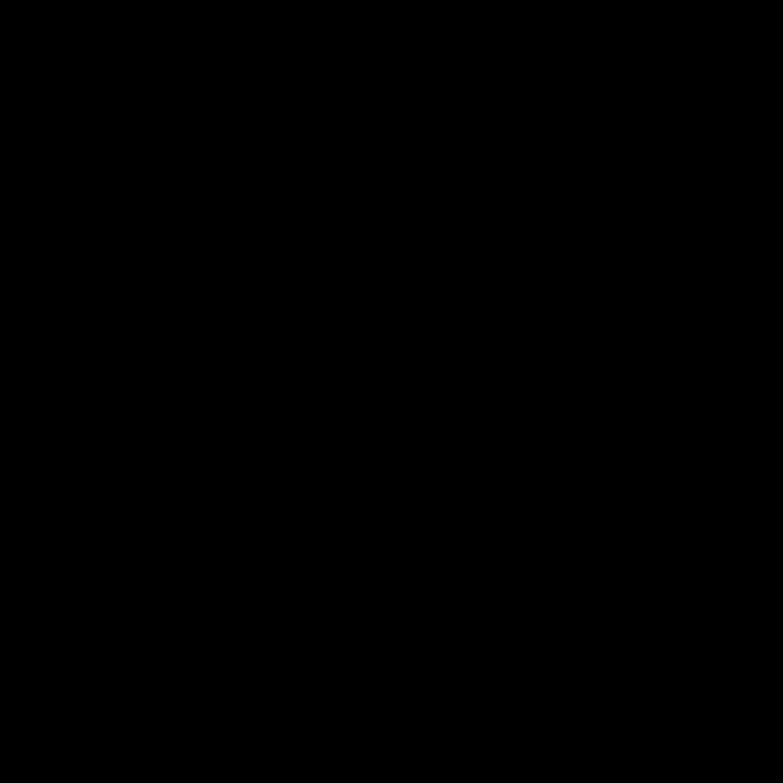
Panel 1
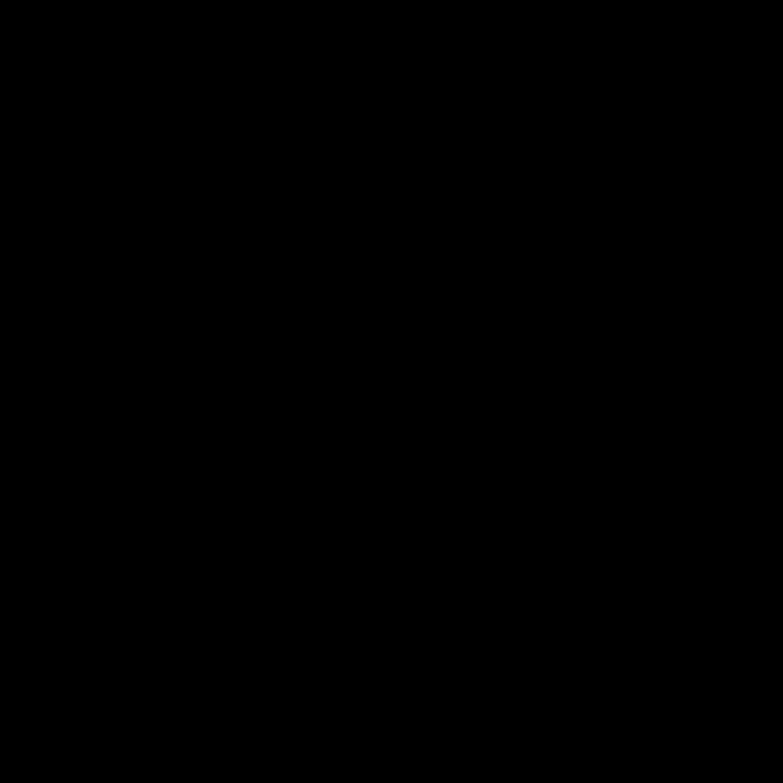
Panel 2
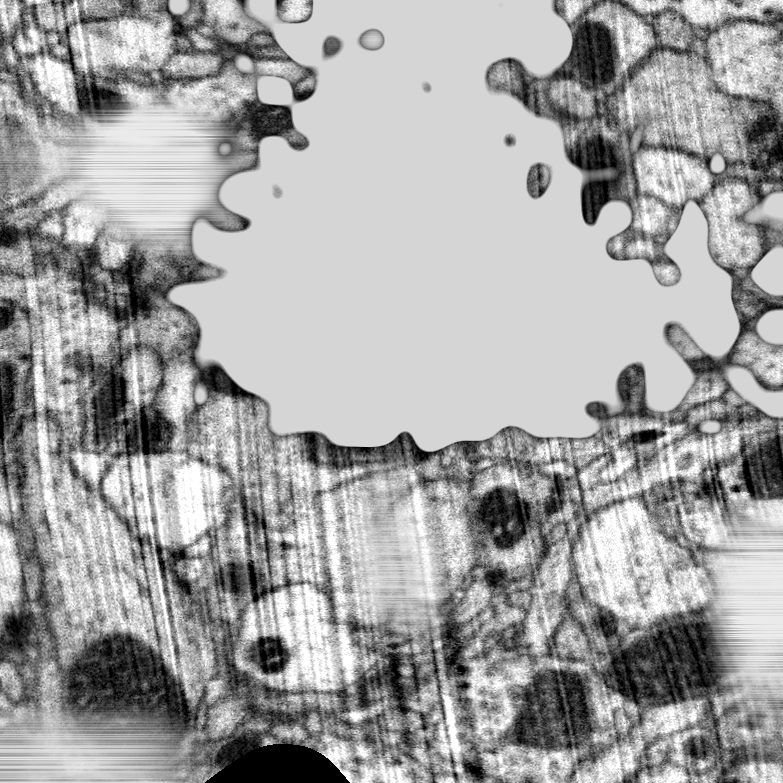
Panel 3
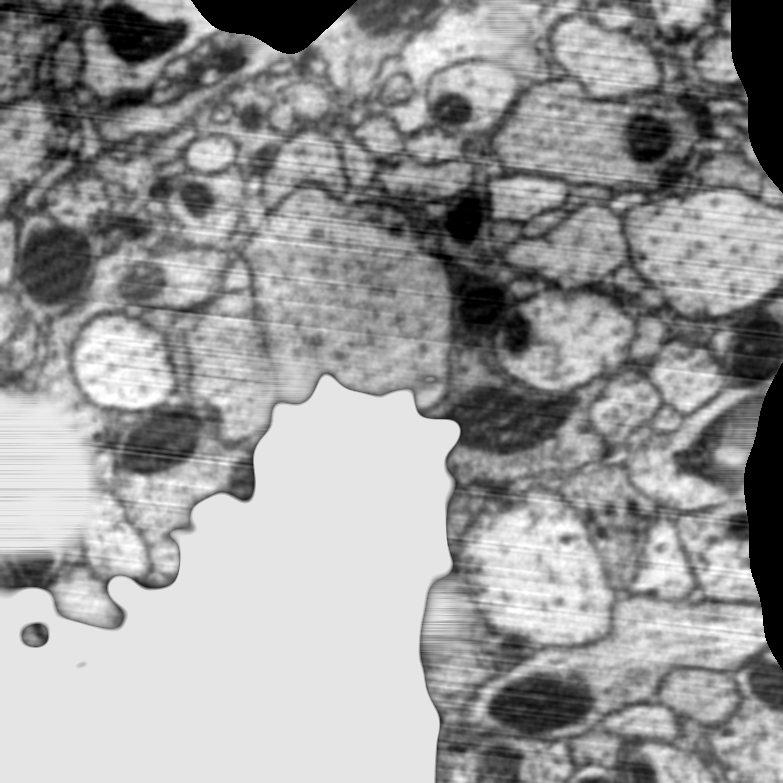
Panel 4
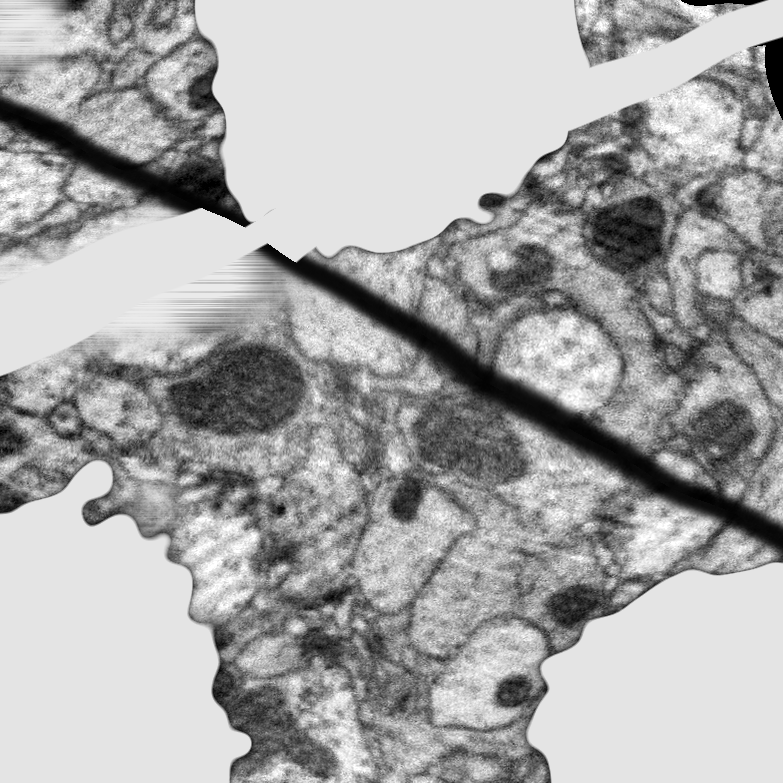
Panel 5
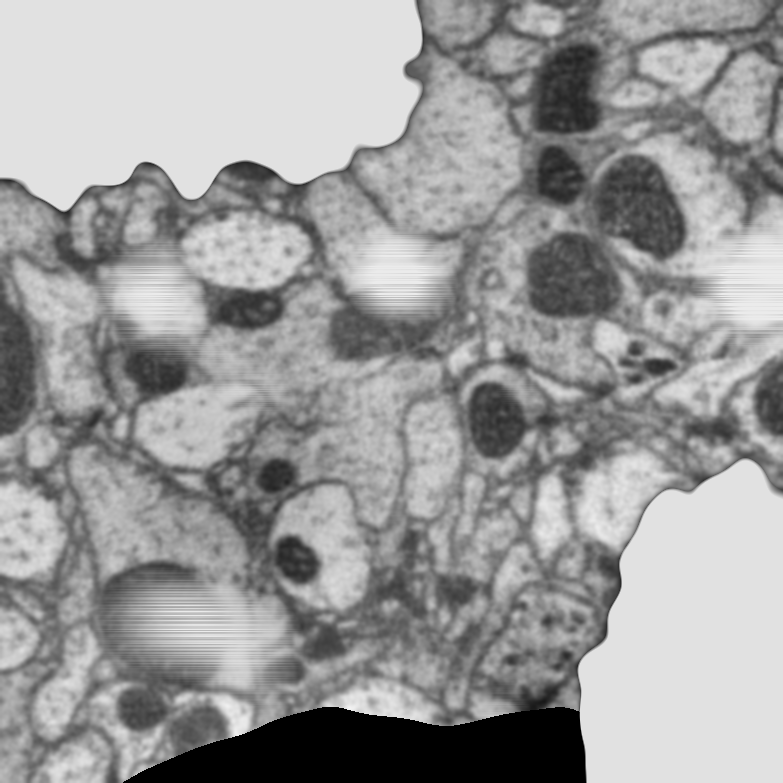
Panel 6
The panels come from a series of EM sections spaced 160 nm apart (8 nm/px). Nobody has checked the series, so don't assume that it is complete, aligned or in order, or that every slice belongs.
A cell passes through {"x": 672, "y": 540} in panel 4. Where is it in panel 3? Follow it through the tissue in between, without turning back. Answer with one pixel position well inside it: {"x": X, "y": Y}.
{"x": 702, "y": 519}

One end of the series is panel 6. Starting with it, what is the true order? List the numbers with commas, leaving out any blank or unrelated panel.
6, 3, 5, 4

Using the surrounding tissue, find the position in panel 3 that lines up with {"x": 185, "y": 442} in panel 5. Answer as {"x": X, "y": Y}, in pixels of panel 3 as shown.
{"x": 631, "y": 419}

